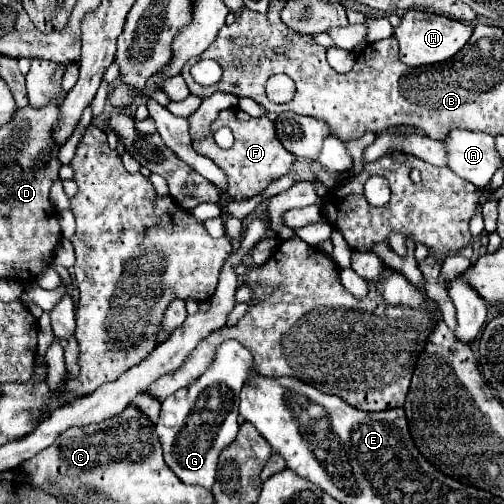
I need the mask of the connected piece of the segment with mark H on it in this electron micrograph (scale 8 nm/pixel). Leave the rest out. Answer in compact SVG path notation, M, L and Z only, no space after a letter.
M409 10L403 14L401 24L395 30L395 38L399 42L399 60L403 60L407 66L423 66L423 64L437 64L449 60L467 44L471 34L473 34L473 26L467 26L463 22L439 14Z

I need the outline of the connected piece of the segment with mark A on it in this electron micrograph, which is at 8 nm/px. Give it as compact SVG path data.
M451 130L443 144L447 152L447 168L479 188L487 186L495 170L501 166L501 156L495 150L491 134Z

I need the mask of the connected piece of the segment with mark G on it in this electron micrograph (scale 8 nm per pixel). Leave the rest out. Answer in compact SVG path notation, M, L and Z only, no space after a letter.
M223 342L215 352L215 362L209 370L191 382L187 388L177 390L161 404L161 416L155 426L159 442L163 446L165 464L185 484L197 484L211 490L215 482L219 454L235 440L239 432L239 392L243 382L253 372L251 352L239 348L237 342Z

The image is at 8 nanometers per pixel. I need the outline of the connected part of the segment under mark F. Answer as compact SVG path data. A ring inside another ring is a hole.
M239 108L223 110L211 126L211 134L201 142L193 142L193 148L195 148L195 152L211 158L227 174L229 196L233 200L247 200L247 198L257 196L263 188L267 188L267 184L271 184L273 180L287 174L295 160L295 156L291 152L287 152L283 148L283 144L279 142L277 134L275 134L275 124L267 116L251 118L249 114L245 114ZM221 126L231 128L233 136L235 136L235 144L229 150L221 150L213 140L213 132L219 130Z

